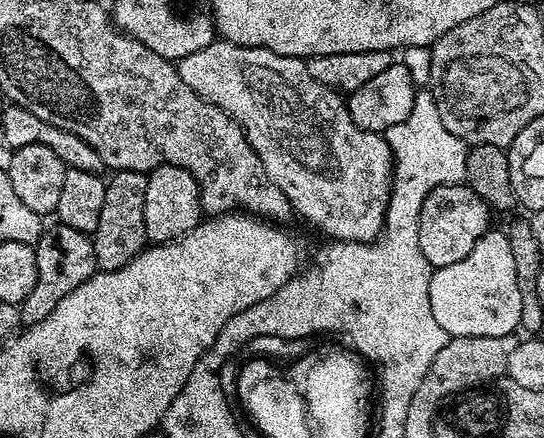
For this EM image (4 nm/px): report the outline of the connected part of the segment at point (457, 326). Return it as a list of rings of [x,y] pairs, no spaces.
[[[488,230],[460,262],[433,269],[430,273],[432,318],[440,322],[447,337],[508,336],[520,328],[520,286],[516,286],[516,265],[505,231]]]

